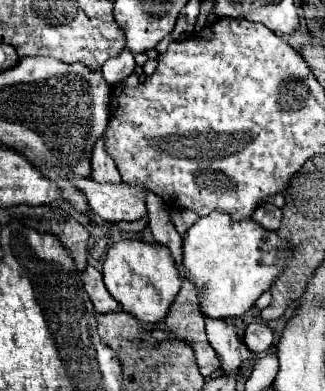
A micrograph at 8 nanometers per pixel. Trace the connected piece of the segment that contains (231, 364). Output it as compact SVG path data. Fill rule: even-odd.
M206 318L206 334L208 342L216 350L220 362L222 362L222 372L230 374L238 370L238 366L244 360L254 358L254 352L246 348L246 344L240 340L236 326L230 320L210 320Z

